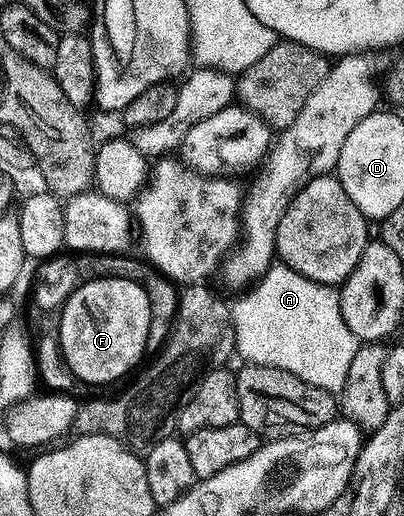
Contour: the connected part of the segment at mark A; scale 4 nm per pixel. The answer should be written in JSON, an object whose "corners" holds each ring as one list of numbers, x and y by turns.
{"corners":[[275,262,264,275,258,277,246,294,232,304,237,355,242,355,243,361,288,370,288,374,296,374,296,378,312,386,320,386,335,394,341,393,344,378,348,378,348,366,352,358,356,358,360,341,352,334,352,330,348,330,348,322,344,322,338,292,331,285,317,284,315,280,304,278,304,274,292,270,287,264]]}

